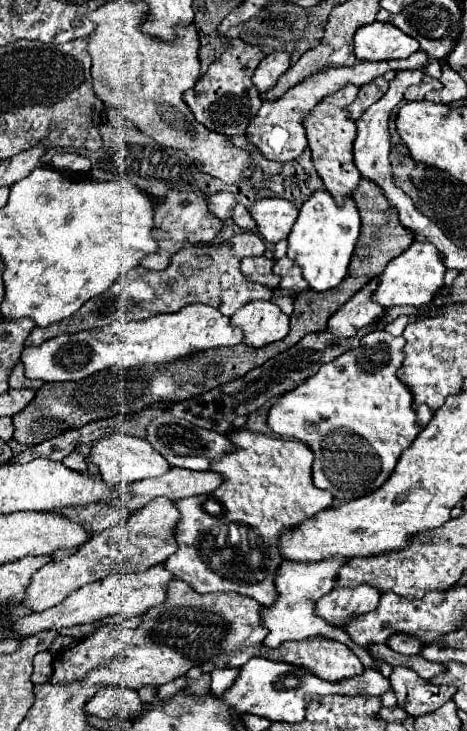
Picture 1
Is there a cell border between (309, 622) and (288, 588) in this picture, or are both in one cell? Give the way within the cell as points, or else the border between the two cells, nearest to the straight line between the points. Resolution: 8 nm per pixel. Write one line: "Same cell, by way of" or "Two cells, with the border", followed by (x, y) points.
Same cell, by way of (301, 606)

